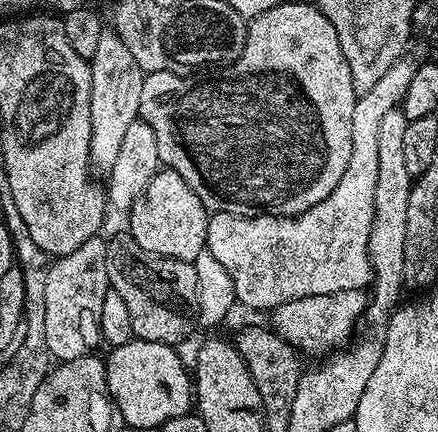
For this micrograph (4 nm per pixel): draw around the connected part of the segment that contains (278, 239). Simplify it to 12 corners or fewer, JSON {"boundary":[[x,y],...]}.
{"boundary":[[414,63],[351,115],[351,160],[291,218],[210,213],[240,305],[272,312],[373,279],[379,124]]}

